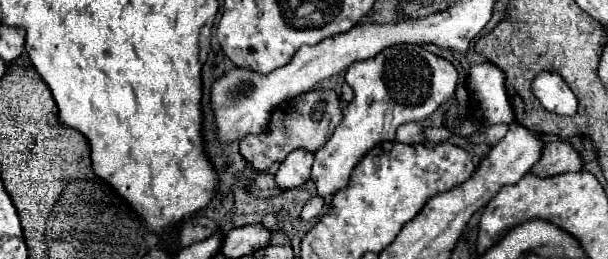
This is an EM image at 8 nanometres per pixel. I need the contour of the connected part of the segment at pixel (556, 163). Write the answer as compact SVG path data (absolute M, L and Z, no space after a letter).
M549 142L539 164L535 164L531 172L537 176L555 176L579 170L583 170L583 158L569 142Z

